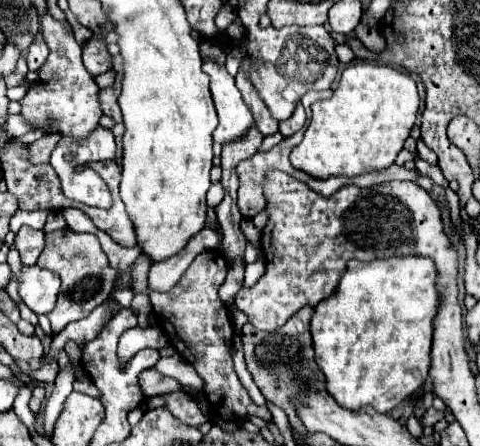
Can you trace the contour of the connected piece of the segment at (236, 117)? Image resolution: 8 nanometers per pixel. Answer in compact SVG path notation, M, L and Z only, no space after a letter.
M213 59L203 61L203 71L211 77L211 95L219 115L219 127L213 133L217 143L229 143L239 139L249 127L253 127L253 115L241 99L235 79L227 73L225 65Z

